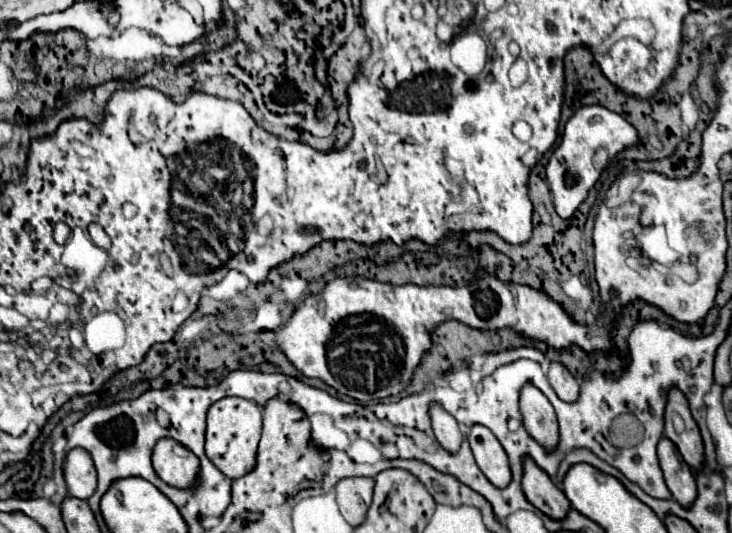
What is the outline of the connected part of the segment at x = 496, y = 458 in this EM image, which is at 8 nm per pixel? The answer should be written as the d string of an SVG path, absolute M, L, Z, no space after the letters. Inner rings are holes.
M482 424L470 426L470 448L474 452L476 464L488 476L492 484L498 488L508 486L510 482L510 466L508 466L508 456L498 442L498 438Z

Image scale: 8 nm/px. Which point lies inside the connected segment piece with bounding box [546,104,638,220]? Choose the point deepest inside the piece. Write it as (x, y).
(592, 136)

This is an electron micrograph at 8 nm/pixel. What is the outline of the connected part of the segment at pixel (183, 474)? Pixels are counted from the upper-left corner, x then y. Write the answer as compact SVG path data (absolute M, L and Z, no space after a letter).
M160 438L152 450L152 466L156 474L176 488L188 488L196 482L198 458L180 442Z

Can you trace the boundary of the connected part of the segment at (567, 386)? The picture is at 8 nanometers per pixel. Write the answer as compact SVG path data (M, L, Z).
M550 362L548 366L548 382L552 384L552 388L556 390L556 394L562 398L562 400L576 400L576 396L580 394L580 384L578 380L570 374L570 370L560 364L560 362Z

